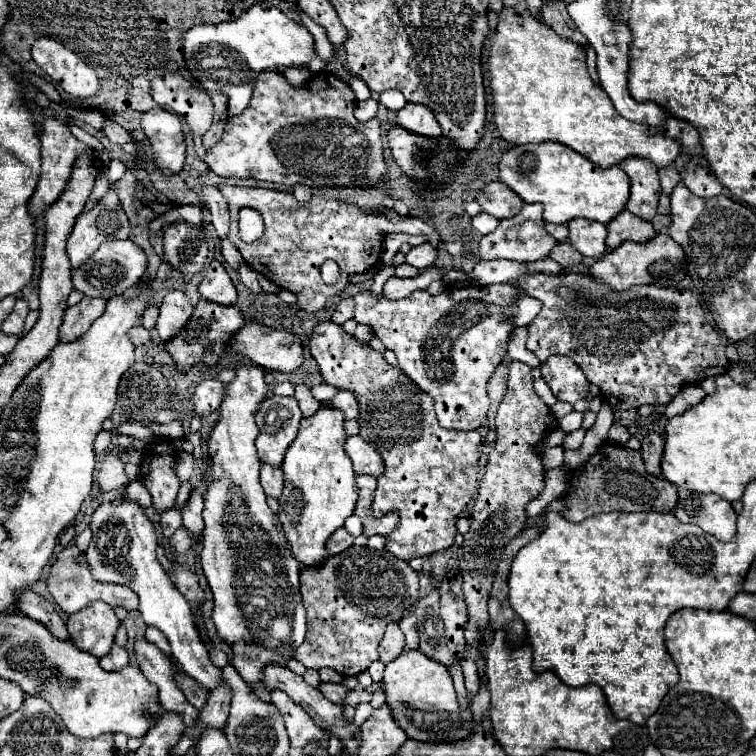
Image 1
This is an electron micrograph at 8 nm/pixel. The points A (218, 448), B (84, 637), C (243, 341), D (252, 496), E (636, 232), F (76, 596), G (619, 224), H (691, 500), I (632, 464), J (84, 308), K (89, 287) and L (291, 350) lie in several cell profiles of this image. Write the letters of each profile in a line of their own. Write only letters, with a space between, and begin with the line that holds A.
A D
B
C L
E G
F
H
I
J
K

